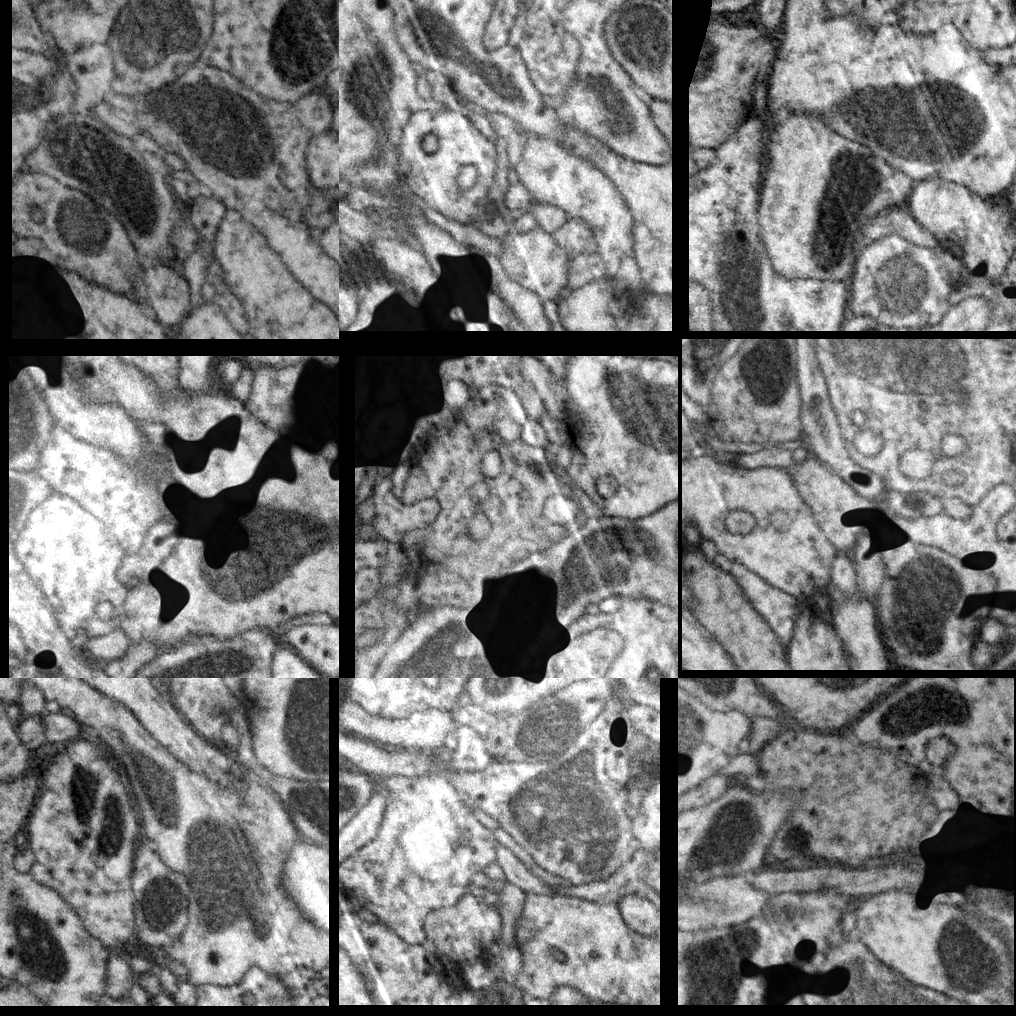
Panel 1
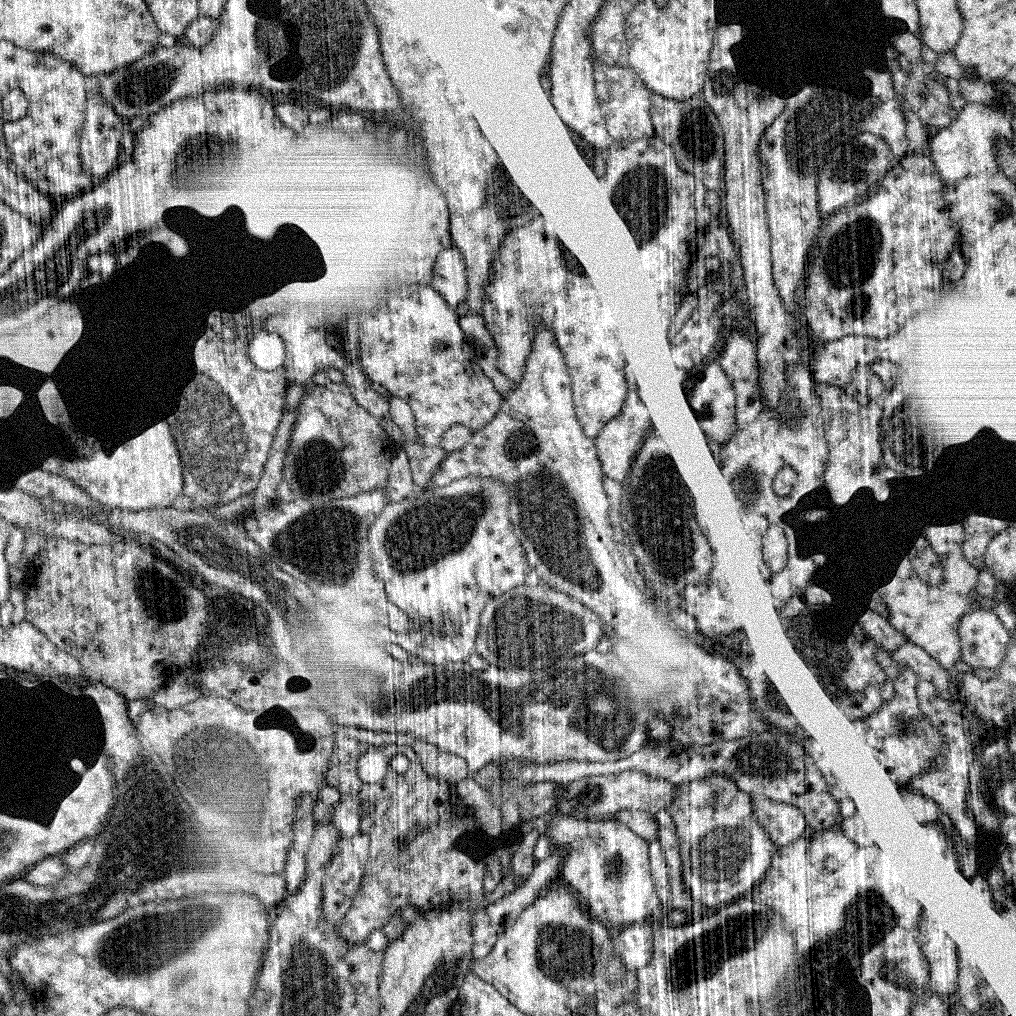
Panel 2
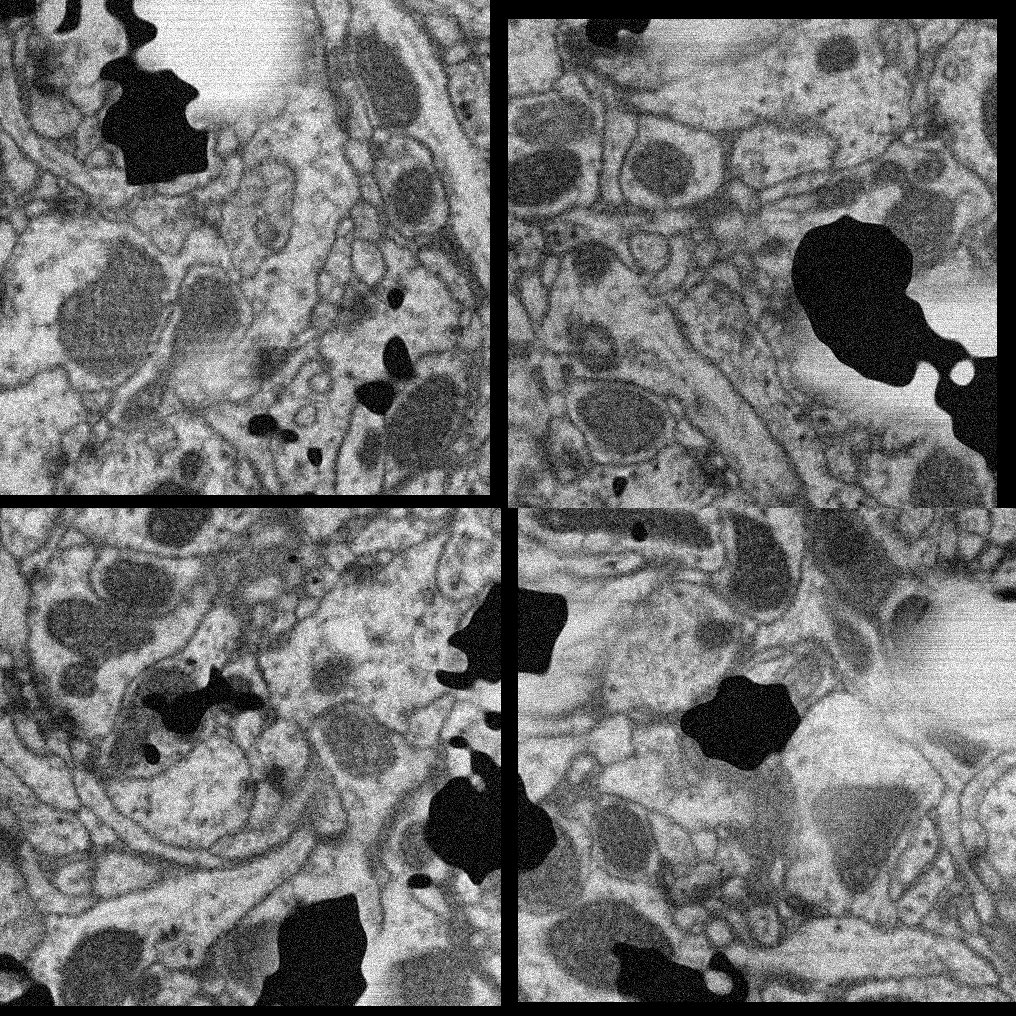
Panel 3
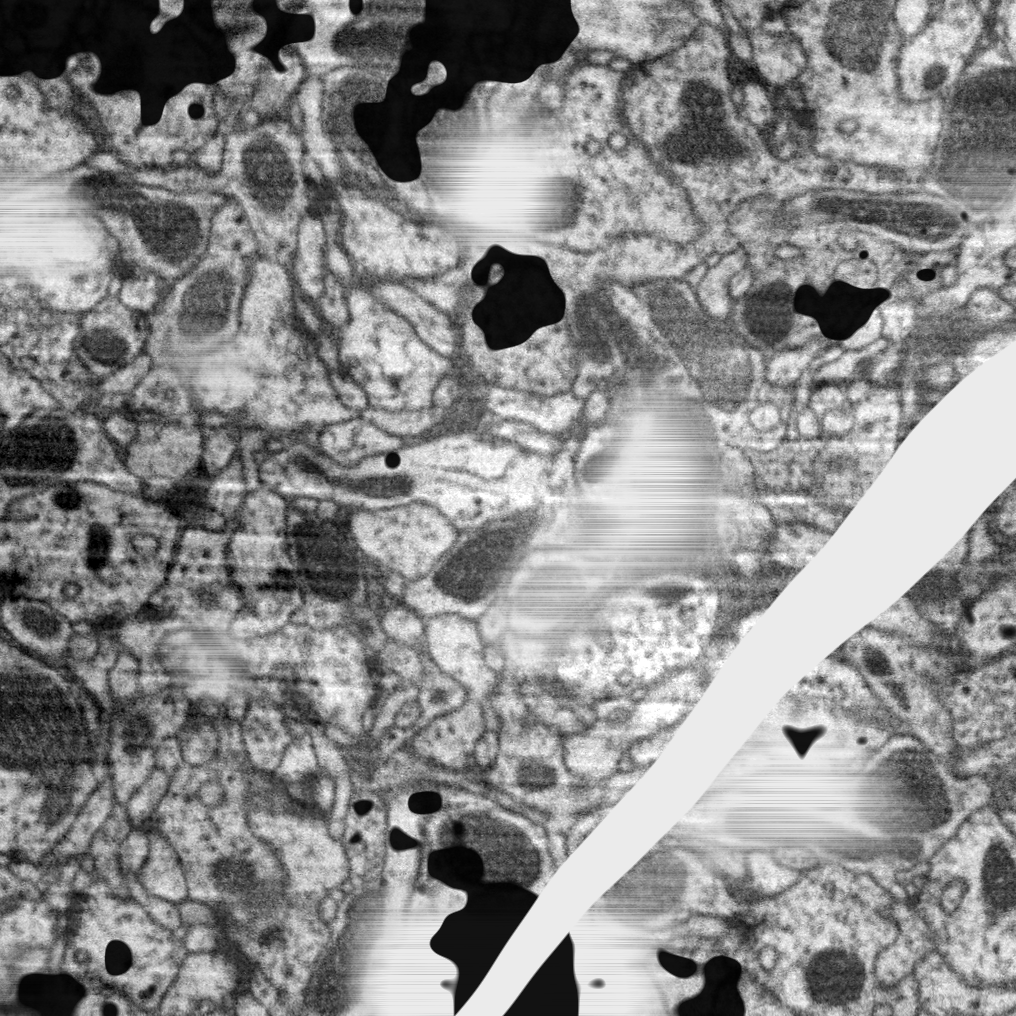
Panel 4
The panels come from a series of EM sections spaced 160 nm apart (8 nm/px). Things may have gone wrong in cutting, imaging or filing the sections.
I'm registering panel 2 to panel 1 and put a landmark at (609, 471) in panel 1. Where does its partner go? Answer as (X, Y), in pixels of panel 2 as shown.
(309, 772)

